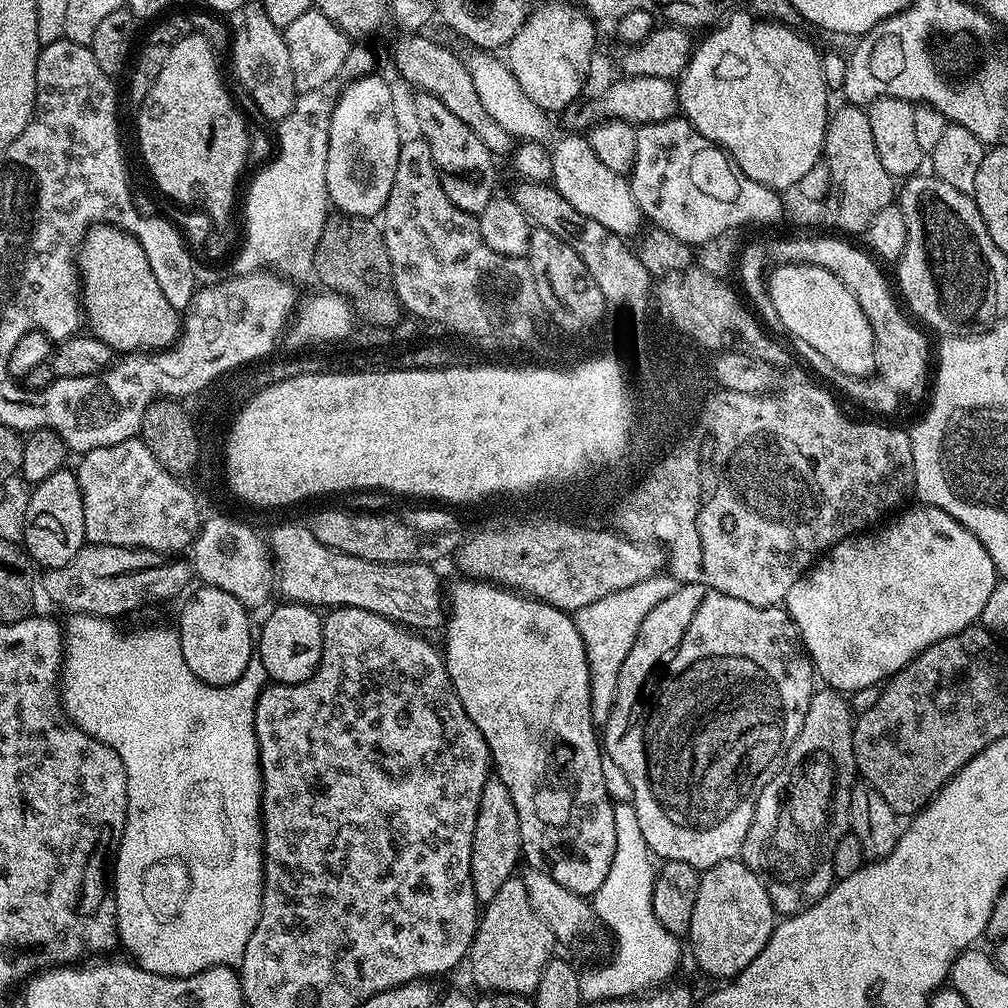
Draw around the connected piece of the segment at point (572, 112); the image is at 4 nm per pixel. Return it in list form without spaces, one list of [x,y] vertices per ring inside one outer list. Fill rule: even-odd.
[[[650,75],[622,76],[592,100],[579,100],[563,109],[565,124],[570,130],[586,130],[606,119],[624,120],[637,126],[673,119],[679,111],[679,87],[673,80]]]

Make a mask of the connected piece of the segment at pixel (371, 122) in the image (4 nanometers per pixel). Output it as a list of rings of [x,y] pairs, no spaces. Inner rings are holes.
[[[369,74],[351,81],[341,91],[333,110],[332,127],[335,131],[329,138],[325,185],[331,207],[345,216],[372,218],[383,213],[390,186],[394,186],[394,170],[398,170],[398,151],[394,150],[394,144],[392,148],[392,136],[380,129],[384,124],[384,80],[378,75]]]

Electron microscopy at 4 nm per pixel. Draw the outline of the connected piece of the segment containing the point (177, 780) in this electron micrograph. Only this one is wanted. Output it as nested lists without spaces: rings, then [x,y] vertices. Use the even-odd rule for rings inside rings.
[[[72,614],[67,617],[64,629],[64,666],[60,669],[60,698],[65,714],[79,726],[79,728],[93,736],[98,742],[110,746],[122,758],[122,766],[126,770],[126,782],[128,783],[128,805],[126,806],[126,826],[120,839],[120,848],[116,852],[114,861],[114,891],[116,894],[116,925],[120,931],[119,943],[129,948],[131,959],[139,964],[147,972],[153,972],[159,976],[193,976],[207,968],[213,968],[215,964],[227,964],[229,966],[239,965],[241,958],[246,950],[246,942],[250,942],[250,934],[254,934],[254,926],[258,926],[258,918],[262,910],[262,894],[264,893],[264,829],[262,827],[262,797],[264,795],[264,782],[260,779],[260,755],[258,754],[258,742],[256,741],[256,707],[260,691],[269,683],[266,670],[258,658],[253,658],[246,666],[242,678],[238,682],[227,684],[226,686],[214,686],[202,682],[186,666],[186,658],[182,658],[182,642],[180,641],[179,631],[172,628],[136,628],[133,632],[123,632],[119,628],[115,619],[106,616],[85,616],[83,614]]]

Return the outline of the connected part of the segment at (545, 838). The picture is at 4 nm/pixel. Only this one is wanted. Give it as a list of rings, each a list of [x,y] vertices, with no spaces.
[[[459,579],[446,592],[446,604],[452,607],[452,613],[447,613],[442,628],[444,665],[470,722],[478,726],[488,743],[495,775],[514,798],[523,859],[559,886],[591,898],[610,871],[616,836],[614,800],[608,797],[608,780],[604,777],[606,760],[590,710],[592,675],[576,621],[561,608],[517,594],[499,583]]]

